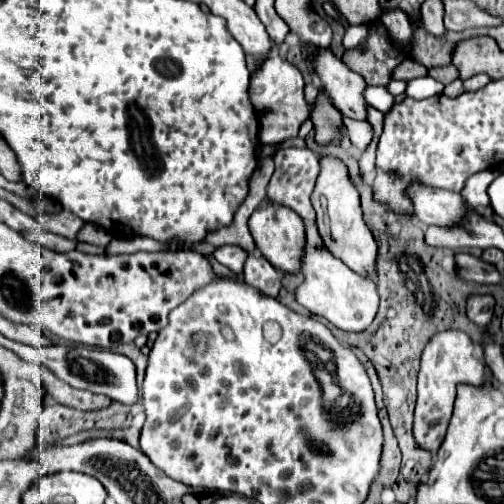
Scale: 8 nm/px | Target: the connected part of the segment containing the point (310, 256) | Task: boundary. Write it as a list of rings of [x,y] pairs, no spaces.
[[[306,248],[302,260],[304,282],[296,290],[296,302],[302,304],[310,314],[326,318],[332,326],[346,332],[362,332],[366,330],[378,310],[378,286],[372,278],[360,278],[360,274],[352,272],[344,262],[330,254],[330,250],[312,250]]]

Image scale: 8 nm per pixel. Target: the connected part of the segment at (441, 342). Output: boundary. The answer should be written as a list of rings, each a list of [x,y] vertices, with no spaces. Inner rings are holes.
[[[446,330],[444,334],[436,334],[436,338],[432,338],[432,342],[424,348],[420,374],[418,374],[418,400],[414,410],[414,426],[412,426],[416,444],[432,454],[436,454],[444,442],[444,436],[452,418],[458,384],[482,386],[484,364],[476,358],[474,344],[466,334],[460,334],[458,330],[456,332]]]

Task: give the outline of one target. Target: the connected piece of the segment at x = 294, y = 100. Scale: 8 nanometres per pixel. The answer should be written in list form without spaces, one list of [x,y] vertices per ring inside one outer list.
[[[278,55],[272,56],[262,68],[252,72],[250,100],[260,120],[260,142],[280,144],[288,138],[298,136],[298,128],[308,120],[308,104],[304,97],[305,83],[301,72],[292,64],[284,62]]]

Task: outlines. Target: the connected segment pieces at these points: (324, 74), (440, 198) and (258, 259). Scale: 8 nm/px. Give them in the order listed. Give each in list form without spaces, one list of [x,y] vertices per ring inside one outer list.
[[[330,50],[318,54],[316,62],[312,62],[312,68],[316,70],[326,94],[344,116],[354,120],[366,120],[368,104],[364,100],[364,90],[368,84],[358,72],[350,70]]]
[[[410,186],[408,196],[414,202],[414,218],[428,226],[460,228],[466,224],[466,216],[472,210],[460,192]]]
[[[252,252],[248,256],[244,266],[244,280],[248,282],[248,286],[256,288],[262,296],[268,298],[276,298],[282,288],[280,276],[274,270],[274,266],[268,260],[264,260],[264,256],[260,256],[258,252]]]

